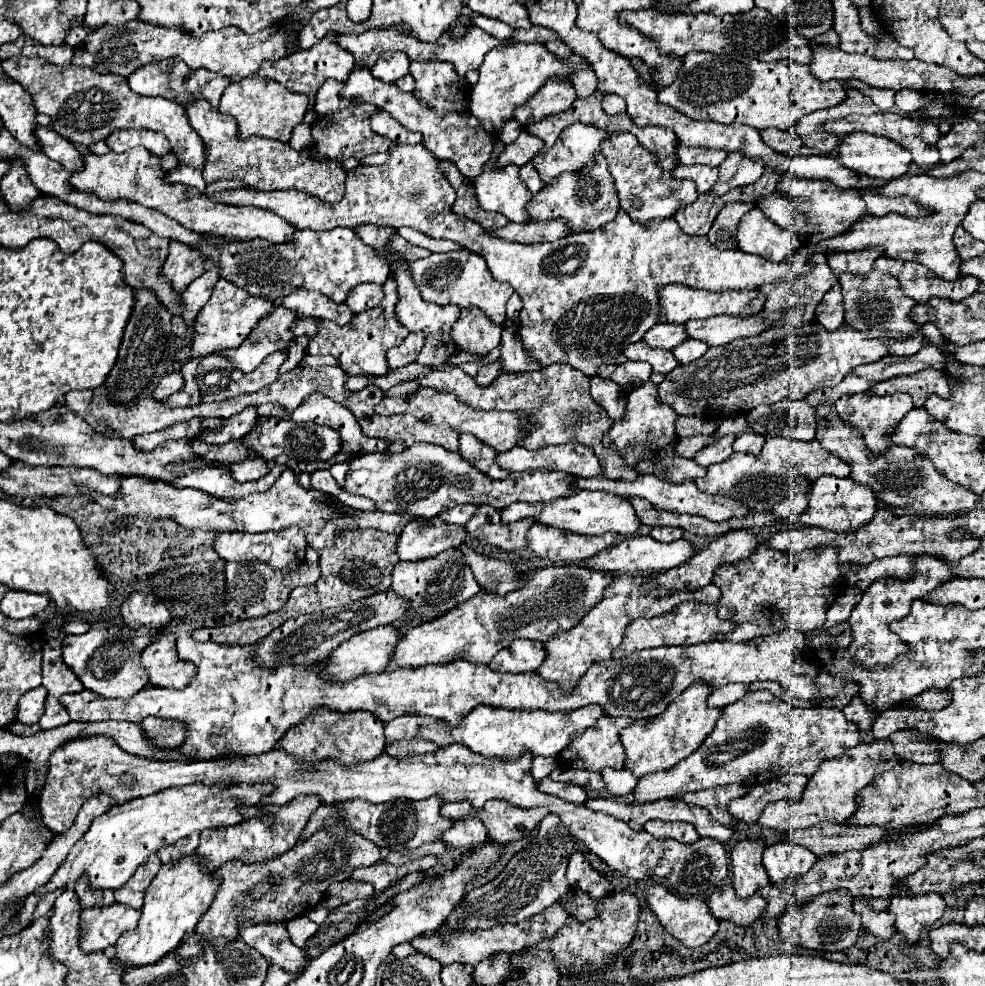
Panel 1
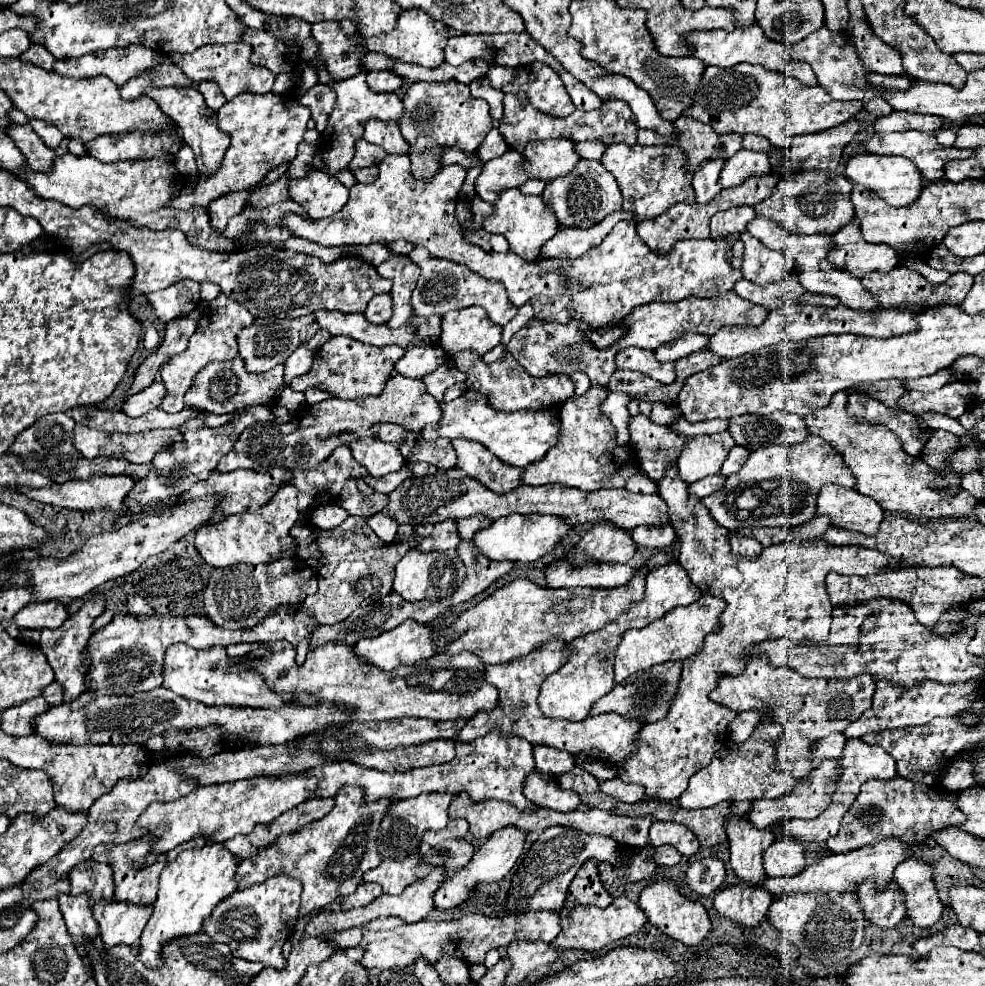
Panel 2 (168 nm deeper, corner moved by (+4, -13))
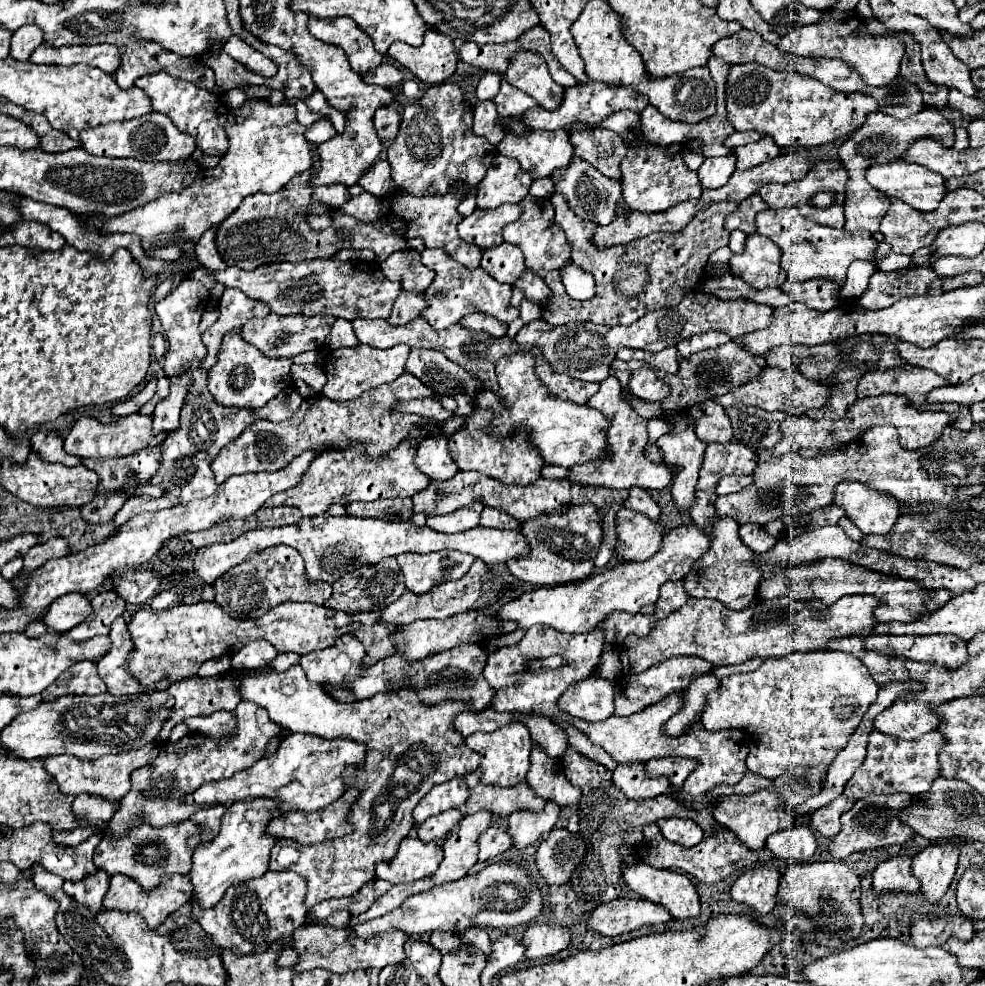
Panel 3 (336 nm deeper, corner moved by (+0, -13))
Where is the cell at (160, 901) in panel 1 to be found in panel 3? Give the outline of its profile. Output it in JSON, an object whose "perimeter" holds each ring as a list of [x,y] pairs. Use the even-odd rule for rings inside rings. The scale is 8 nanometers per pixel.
{"perimeter":[[[255,801],[255,805],[231,805],[223,815],[217,837],[201,841],[193,849],[193,867],[189,871],[193,885],[191,903],[199,903],[201,909],[217,905],[231,885],[249,881],[267,871],[267,857],[271,845],[275,845],[273,837],[265,837],[267,823],[271,819],[267,809],[275,809],[275,805],[267,805],[267,801]]]}

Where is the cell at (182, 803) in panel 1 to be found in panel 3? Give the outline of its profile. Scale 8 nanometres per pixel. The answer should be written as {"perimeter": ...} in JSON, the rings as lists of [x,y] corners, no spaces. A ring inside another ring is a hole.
{"perimeter":[[[289,733],[277,753],[269,757],[261,757],[251,767],[235,773],[229,779],[213,781],[197,789],[195,793],[189,793],[181,797],[187,805],[233,805],[237,801],[249,801],[257,797],[273,799],[277,803],[277,815],[287,813],[313,813],[323,807],[327,807],[331,801],[335,801],[339,795],[343,795],[345,785],[341,781],[341,771],[349,765],[363,765],[365,763],[365,745],[355,743],[351,739],[323,739],[307,733]]]}

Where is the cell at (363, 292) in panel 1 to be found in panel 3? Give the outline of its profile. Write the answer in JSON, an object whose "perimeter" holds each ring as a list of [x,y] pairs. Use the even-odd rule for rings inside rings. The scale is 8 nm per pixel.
{"perimeter":[[[401,291],[399,297],[395,299],[395,305],[391,309],[391,315],[387,317],[387,323],[389,325],[405,325],[407,321],[419,317],[423,305],[425,305],[423,293],[407,293],[407,291]]]}

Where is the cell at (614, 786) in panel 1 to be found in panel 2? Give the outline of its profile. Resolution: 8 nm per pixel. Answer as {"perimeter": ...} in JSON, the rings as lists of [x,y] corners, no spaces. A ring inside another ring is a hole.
{"perimeter":[[[619,777],[603,781],[601,783],[601,791],[607,795],[613,795],[615,799],[623,801],[623,803],[637,803],[639,799],[643,799],[643,785],[633,785],[633,783],[625,783],[619,781]]]}

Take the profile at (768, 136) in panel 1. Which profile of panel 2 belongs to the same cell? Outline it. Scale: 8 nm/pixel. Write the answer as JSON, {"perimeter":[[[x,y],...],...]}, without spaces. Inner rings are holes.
{"perimeter":[[[743,135],[743,149],[753,149],[753,151],[771,151],[771,143],[759,135]]]}

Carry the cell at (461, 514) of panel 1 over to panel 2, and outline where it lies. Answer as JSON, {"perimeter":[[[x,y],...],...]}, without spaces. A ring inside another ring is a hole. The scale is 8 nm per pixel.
{"perimeter":[[[475,515],[475,517],[465,517],[463,521],[457,521],[457,529],[459,529],[459,535],[463,539],[471,539],[477,531],[489,527],[493,521],[489,517],[483,517],[483,515]]]}

